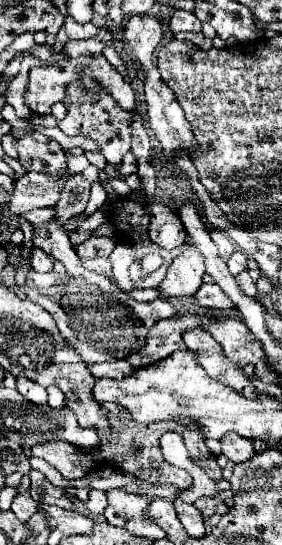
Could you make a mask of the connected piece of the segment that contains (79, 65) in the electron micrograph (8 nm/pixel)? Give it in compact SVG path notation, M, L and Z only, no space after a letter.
M92 54L92 56L79 56L78 58L66 58L58 62L55 66L44 66L44 68L32 68L30 76L28 76L28 90L26 90L26 106L34 112L34 114L48 114L52 104L64 100L66 96L66 86L76 82L76 80L84 80L86 76L90 76L94 82L98 82L104 90L108 90L116 102L122 108L133 110L135 108L135 93L132 86L122 80L122 76L112 68L112 64L102 56L102 54Z

